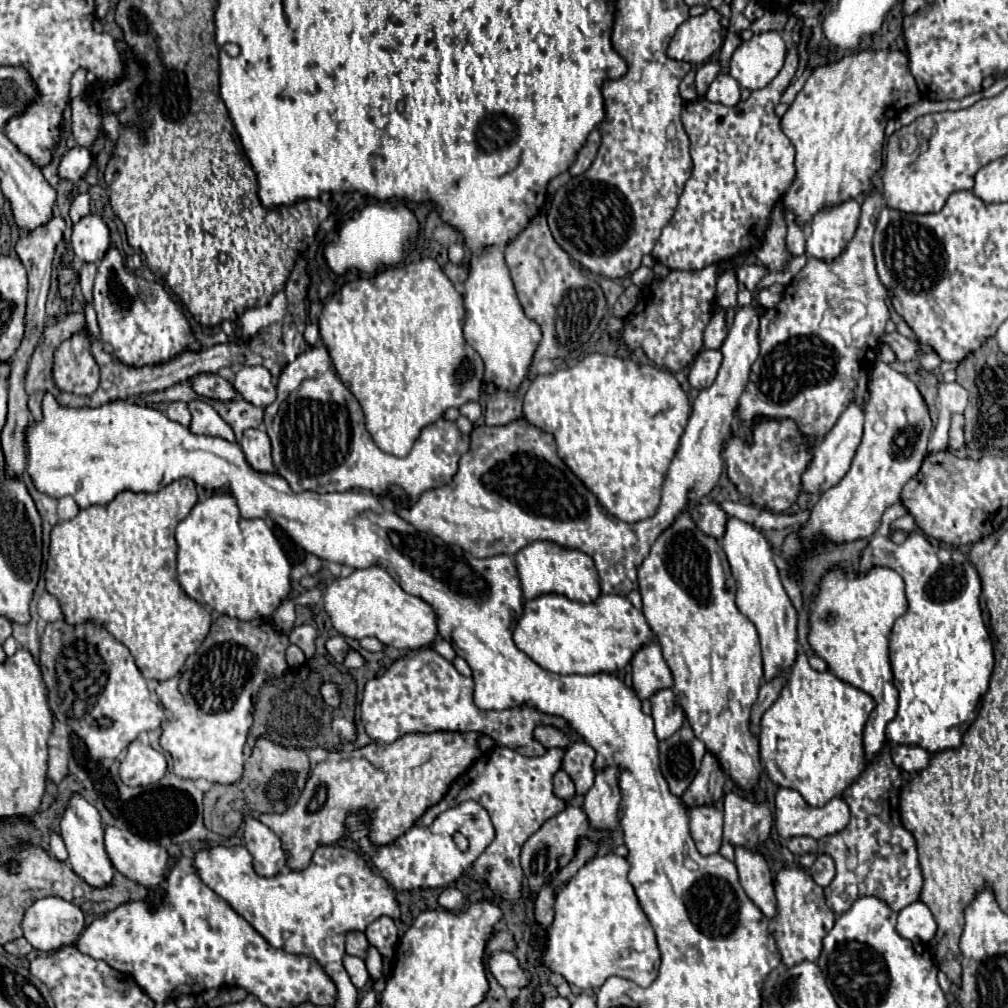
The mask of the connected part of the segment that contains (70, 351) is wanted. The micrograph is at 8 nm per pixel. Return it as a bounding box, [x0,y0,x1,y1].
[54,334,98,396]

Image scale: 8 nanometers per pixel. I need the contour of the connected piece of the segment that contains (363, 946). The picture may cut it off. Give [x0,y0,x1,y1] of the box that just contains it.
[346,932,370,960]

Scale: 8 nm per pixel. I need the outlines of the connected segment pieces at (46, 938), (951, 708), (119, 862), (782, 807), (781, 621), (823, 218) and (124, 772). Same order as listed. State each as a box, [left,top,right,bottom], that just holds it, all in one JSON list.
[[24,896,84,952],[858,532,994,752],[104,826,170,900],[776,788,850,838],[722,518,796,678],[806,200,860,260],[120,740,166,787]]

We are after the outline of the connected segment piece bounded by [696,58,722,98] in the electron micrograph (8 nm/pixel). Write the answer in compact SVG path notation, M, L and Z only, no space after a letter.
M716 58L708 60L704 66L698 68L698 72L696 72L696 90L698 90L700 98L704 98L704 92L706 92L708 84L720 74L720 70L722 70L722 66Z

